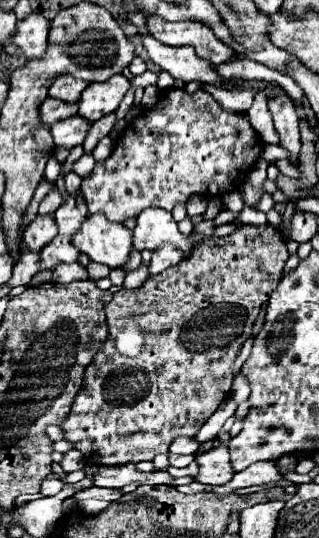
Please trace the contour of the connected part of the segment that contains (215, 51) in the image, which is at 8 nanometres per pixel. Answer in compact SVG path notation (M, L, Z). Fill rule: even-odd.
M159 16L147 18L147 30L153 38L169 46L195 46L201 58L207 58L215 64L231 60L233 50L215 38L213 30L197 20L181 20L181 22L165 22Z

